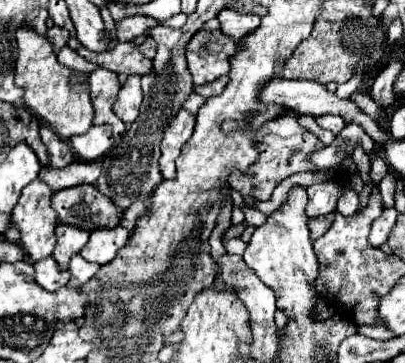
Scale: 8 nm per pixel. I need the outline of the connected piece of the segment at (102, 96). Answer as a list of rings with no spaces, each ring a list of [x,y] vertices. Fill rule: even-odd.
[[[98,68],[88,76],[88,84],[94,84],[94,124],[110,124],[118,142],[124,134],[124,122],[112,110],[120,92],[118,76],[106,68]]]

